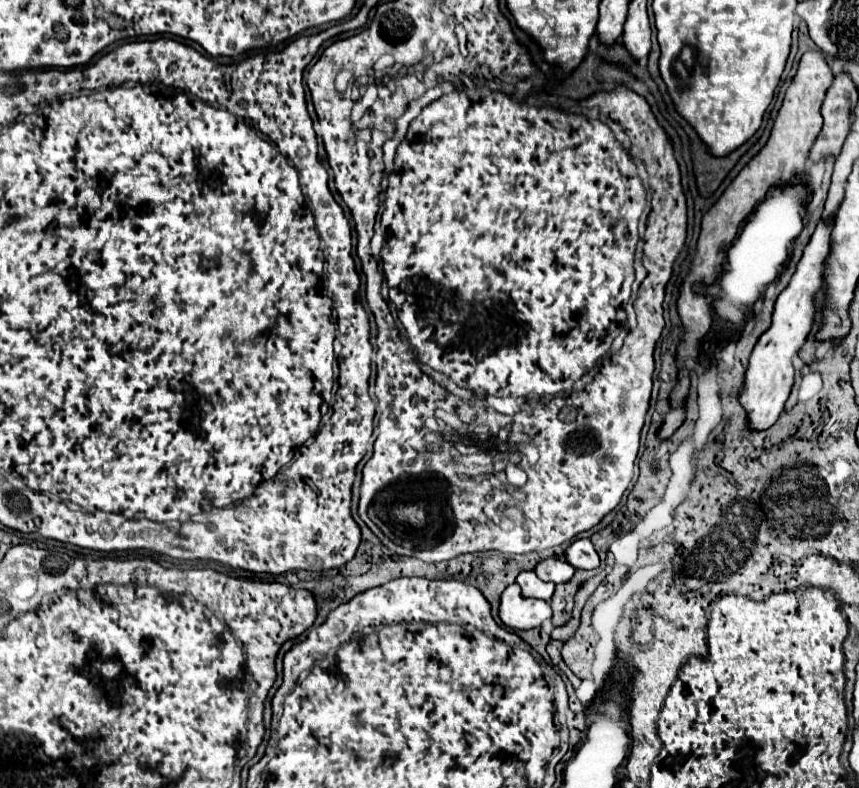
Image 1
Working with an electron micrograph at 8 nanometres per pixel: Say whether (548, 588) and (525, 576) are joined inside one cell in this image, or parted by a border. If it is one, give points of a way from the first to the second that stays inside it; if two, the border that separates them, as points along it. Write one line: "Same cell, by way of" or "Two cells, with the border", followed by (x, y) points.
Same cell, by way of (535, 586)

